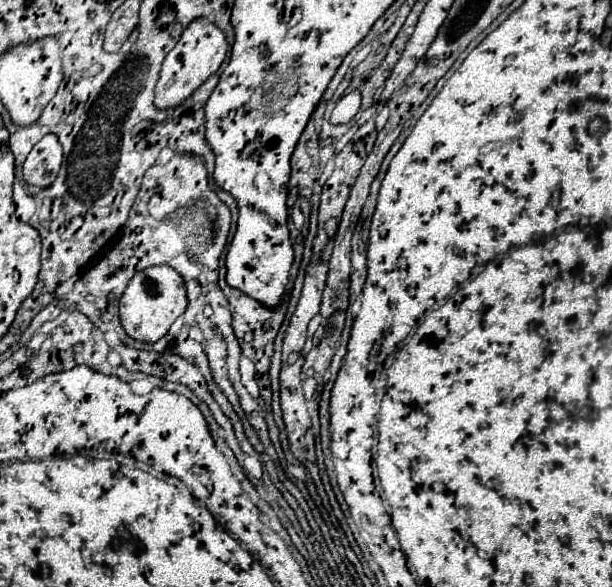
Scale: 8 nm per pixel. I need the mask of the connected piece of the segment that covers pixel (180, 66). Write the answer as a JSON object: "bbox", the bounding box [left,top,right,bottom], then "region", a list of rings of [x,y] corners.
{"bbox":[154,17,228,107],"region":[[[200,17],[188,23],[172,51],[168,51],[164,57],[164,63],[160,67],[160,79],[154,87],[154,103],[158,107],[174,107],[182,103],[196,87],[200,87],[204,79],[218,71],[220,63],[226,57],[226,49],[228,49],[226,35],[224,31],[220,31],[216,23],[212,23],[212,19]]]}

